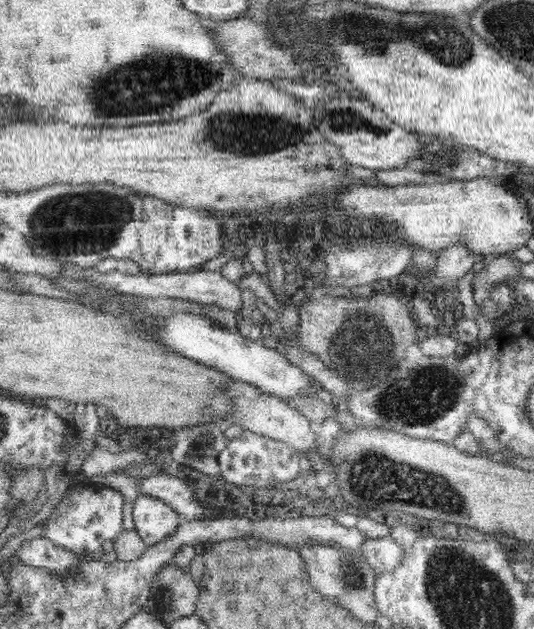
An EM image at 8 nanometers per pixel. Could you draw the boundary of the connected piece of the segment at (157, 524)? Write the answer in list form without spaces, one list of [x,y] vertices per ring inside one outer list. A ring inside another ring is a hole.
[[[137,496],[133,508],[136,531],[148,547],[165,540],[181,523],[174,508],[151,496]]]

